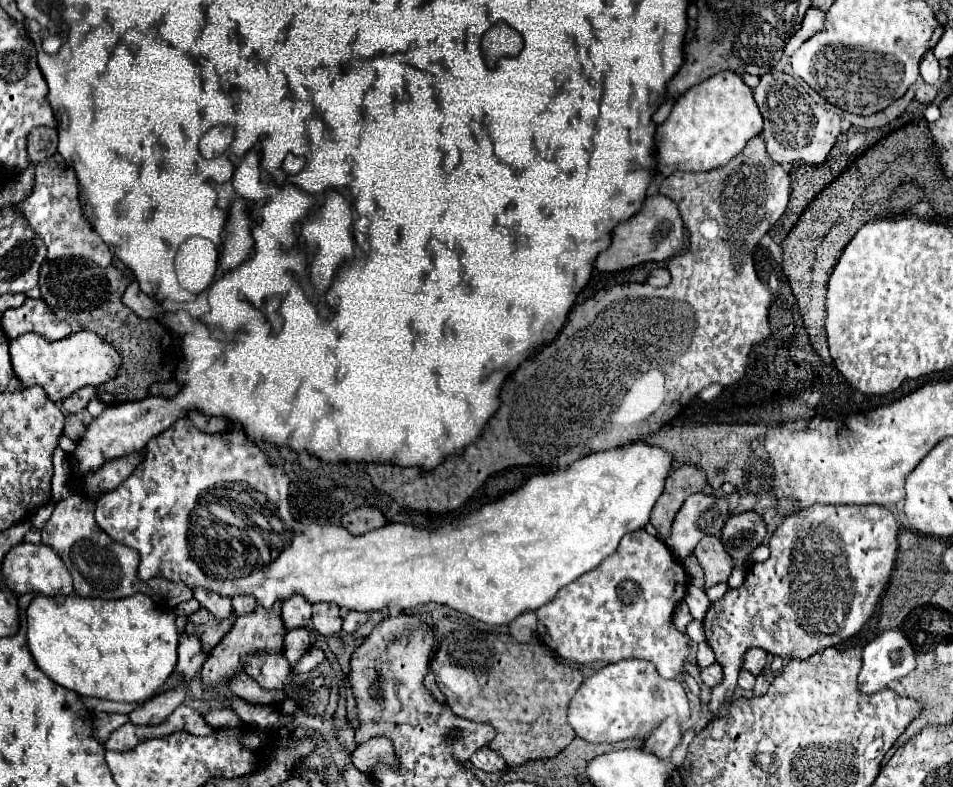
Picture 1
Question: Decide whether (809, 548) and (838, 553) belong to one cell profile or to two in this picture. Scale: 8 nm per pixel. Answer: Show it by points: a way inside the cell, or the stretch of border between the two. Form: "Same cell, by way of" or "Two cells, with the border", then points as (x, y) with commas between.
Same cell, by way of (833, 549)

